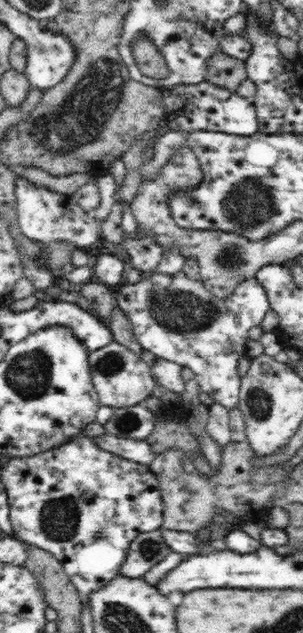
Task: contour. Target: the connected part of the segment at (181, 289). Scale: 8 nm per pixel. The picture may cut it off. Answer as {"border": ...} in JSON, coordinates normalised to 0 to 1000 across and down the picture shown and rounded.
{"border":[[[607,428],[578,434],[508,430],[479,441],[432,449],[416,447],[376,457],[386,483],[409,491],[439,518],[455,542],[479,553],[531,567],[548,567],[597,580],[634,585],[667,619],[683,619],[710,635],[756,646],[785,641],[795,596],[785,592],[785,569],[805,562],[822,521],[861,512],[871,498],[894,488],[881,461],[838,436],[802,442],[785,455],[746,472],[703,471],[686,464],[660,441],[614,438]]]}

